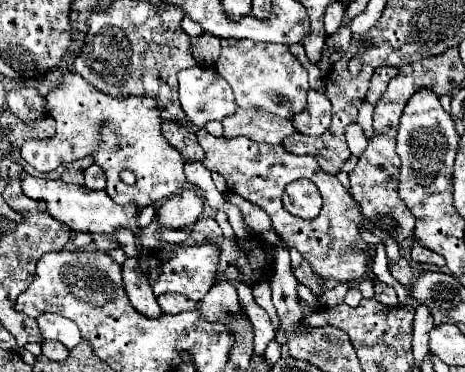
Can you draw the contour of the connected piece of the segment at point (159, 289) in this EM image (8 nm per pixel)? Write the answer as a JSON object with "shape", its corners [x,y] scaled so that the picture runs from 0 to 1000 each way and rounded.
{"shape":[[[443,653],[443,659],[430,659],[430,664],[404,664],[404,669],[383,664],[383,659],[357,659],[353,669],[335,675],[331,685],[344,685],[344,680],[378,680],[383,691],[370,691],[361,707],[344,712],[348,718],[348,739],[327,766],[331,798],[340,798],[348,788],[361,788],[361,782],[378,782],[378,788],[404,793],[409,804],[434,809],[439,793],[460,766],[460,739],[465,739],[465,718],[469,718],[469,680],[473,680],[473,669],[460,664],[456,653]]]}

